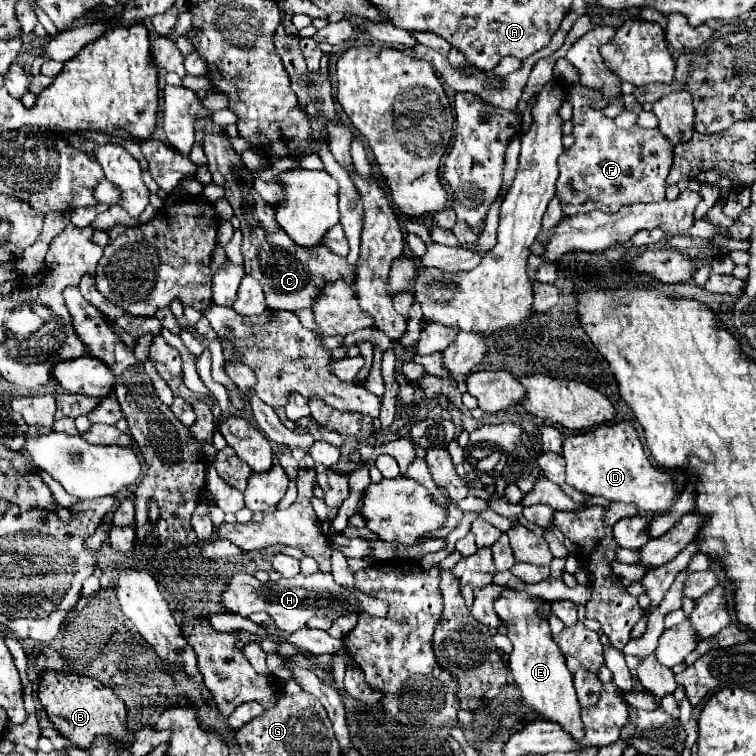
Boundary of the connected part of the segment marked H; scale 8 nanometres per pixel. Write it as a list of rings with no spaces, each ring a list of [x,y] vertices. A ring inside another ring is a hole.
[[[315,573],[315,575],[295,575],[291,579],[279,579],[279,581],[269,581],[269,583],[260,583],[253,575],[235,575],[229,579],[225,585],[219,605],[227,611],[248,617],[255,612],[267,612],[271,619],[275,621],[277,629],[283,633],[295,633],[297,629],[305,627],[305,623],[311,617],[325,617],[329,615],[331,619],[337,619],[343,609],[339,603],[339,591],[343,591],[339,585],[333,583],[329,573]],[[251,589],[251,591],[249,591]]]

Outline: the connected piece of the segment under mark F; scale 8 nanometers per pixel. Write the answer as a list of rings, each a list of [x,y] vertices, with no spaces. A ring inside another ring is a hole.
[[[581,85],[567,87],[567,101],[571,101],[573,105],[575,143],[565,153],[565,157],[559,157],[557,195],[561,199],[561,209],[565,215],[587,213],[593,209],[599,209],[603,213],[617,213],[623,205],[659,203],[665,199],[665,179],[669,175],[669,167],[673,161],[673,147],[657,129],[643,129],[635,125],[625,131],[625,129],[615,127],[615,121],[607,119],[605,115],[587,115],[587,113],[593,113],[593,103],[599,99],[601,99],[601,91],[587,89]]]

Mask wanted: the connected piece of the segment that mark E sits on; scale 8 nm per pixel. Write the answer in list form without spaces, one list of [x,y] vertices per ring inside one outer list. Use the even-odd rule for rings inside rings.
[[[505,589],[495,601],[495,611],[507,627],[507,637],[513,643],[513,651],[509,655],[509,669],[513,673],[515,685],[521,689],[523,703],[537,717],[559,723],[563,731],[567,731],[575,741],[581,741],[585,737],[585,729],[579,715],[581,707],[573,689],[573,675],[565,667],[565,657],[561,657],[559,647],[553,643],[549,623],[543,619],[543,615],[537,613],[539,605],[541,599],[513,589]]]

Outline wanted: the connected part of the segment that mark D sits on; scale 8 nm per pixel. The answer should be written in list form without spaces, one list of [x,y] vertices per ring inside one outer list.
[[[605,423],[601,427],[593,427],[589,433],[569,437],[563,443],[563,459],[567,463],[565,483],[583,493],[599,495],[613,503],[635,503],[645,515],[663,513],[673,503],[673,479],[667,471],[651,465],[631,423]]]

